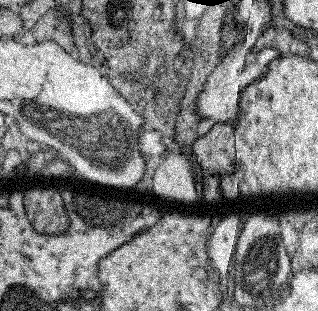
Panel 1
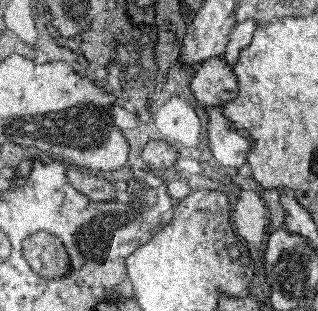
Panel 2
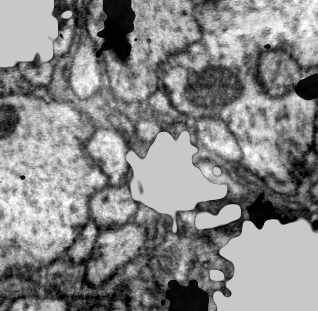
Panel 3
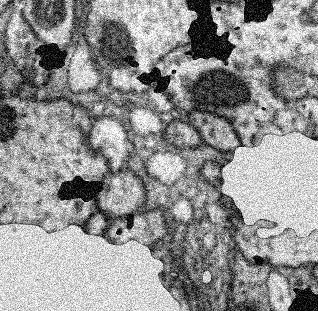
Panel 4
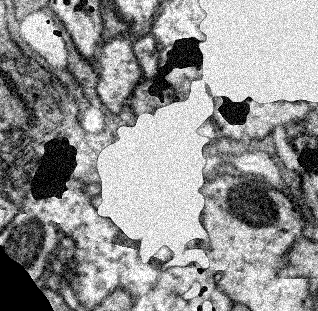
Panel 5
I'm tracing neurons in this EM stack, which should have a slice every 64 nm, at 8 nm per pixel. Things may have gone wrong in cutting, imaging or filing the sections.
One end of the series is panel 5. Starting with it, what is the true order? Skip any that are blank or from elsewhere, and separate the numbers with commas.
5, 4, 3, 2, 1

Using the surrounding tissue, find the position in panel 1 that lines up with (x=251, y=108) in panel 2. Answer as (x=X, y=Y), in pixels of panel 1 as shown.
(x=244, y=150)

